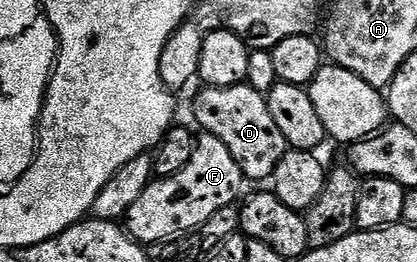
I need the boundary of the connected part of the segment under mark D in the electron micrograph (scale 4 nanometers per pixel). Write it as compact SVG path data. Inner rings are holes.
M247 82L239 83L233 87L204 87L196 95L196 119L200 122L200 131L218 137L226 149L230 149L230 157L238 161L245 180L264 179L271 180L278 161L284 152L289 150L289 145L282 137L278 125L274 125L274 117L270 117L268 100L265 92L256 91L248 86Z

